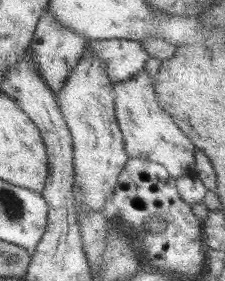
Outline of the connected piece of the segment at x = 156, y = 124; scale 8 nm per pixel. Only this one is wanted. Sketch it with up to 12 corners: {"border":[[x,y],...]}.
{"border":[[143,69],[112,85],[125,151],[192,175],[196,148]]}

